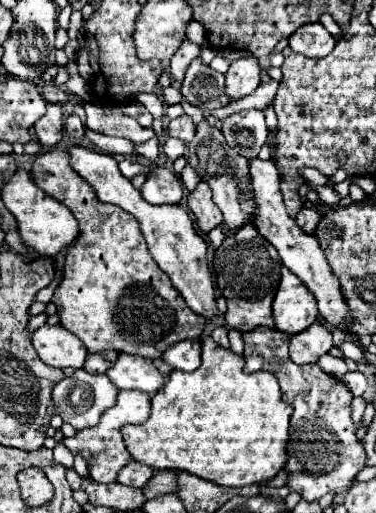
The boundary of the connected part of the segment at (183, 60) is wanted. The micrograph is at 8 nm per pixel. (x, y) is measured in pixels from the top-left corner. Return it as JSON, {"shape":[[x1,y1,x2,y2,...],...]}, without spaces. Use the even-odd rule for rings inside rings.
{"shape":[[183,39,183,45,179,45,179,49,175,51,175,55,171,57,171,65,169,65,169,73,173,79,183,81,185,71,189,67,189,63,197,57,197,53,201,53,201,47,191,43,189,39]]}

